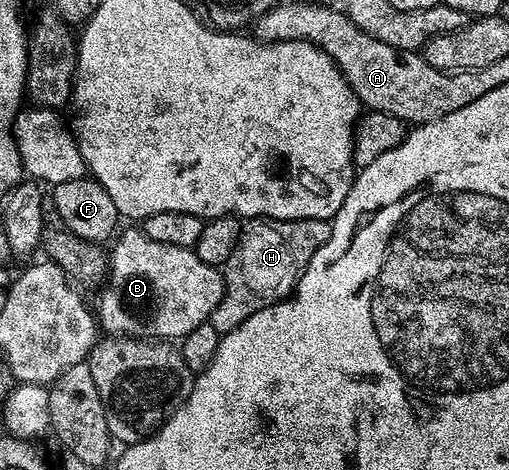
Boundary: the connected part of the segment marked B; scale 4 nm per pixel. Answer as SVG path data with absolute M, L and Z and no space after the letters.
M129 226L116 237L111 248L108 279L100 289L101 297L95 305L95 316L106 333L117 338L164 338L169 342L180 342L209 316L223 298L225 278L220 267L203 262L192 247L155 242L137 226Z

